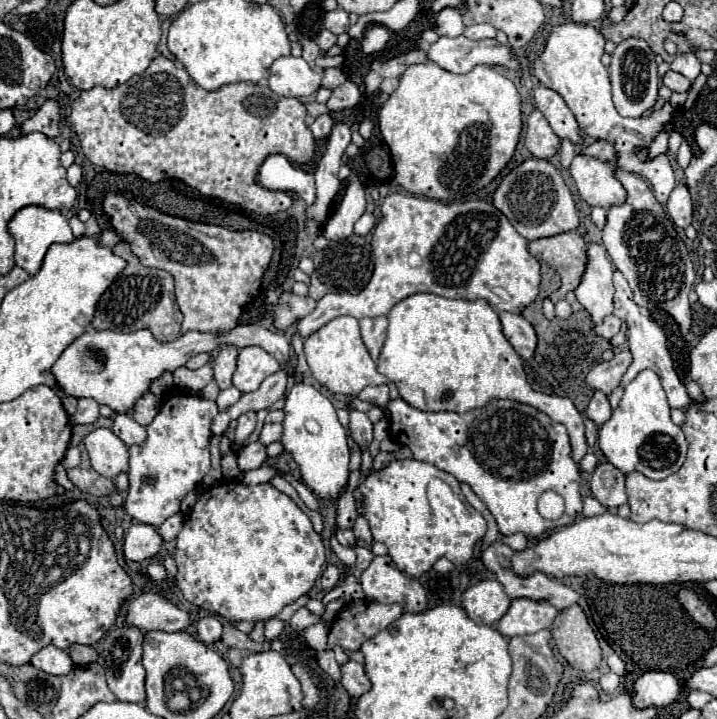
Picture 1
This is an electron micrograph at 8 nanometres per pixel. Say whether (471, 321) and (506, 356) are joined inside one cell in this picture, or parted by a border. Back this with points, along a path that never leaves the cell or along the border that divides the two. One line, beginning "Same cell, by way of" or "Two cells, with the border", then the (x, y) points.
Same cell, by way of (493, 351)

